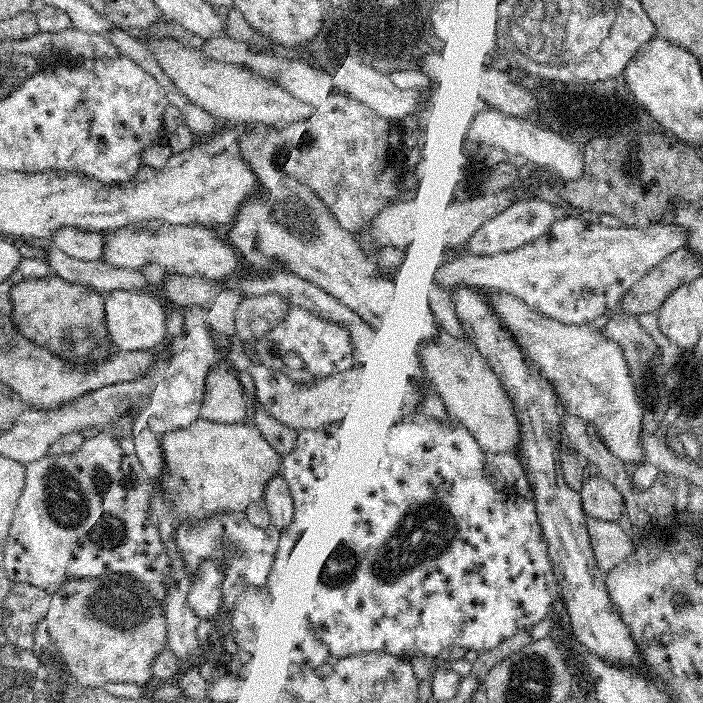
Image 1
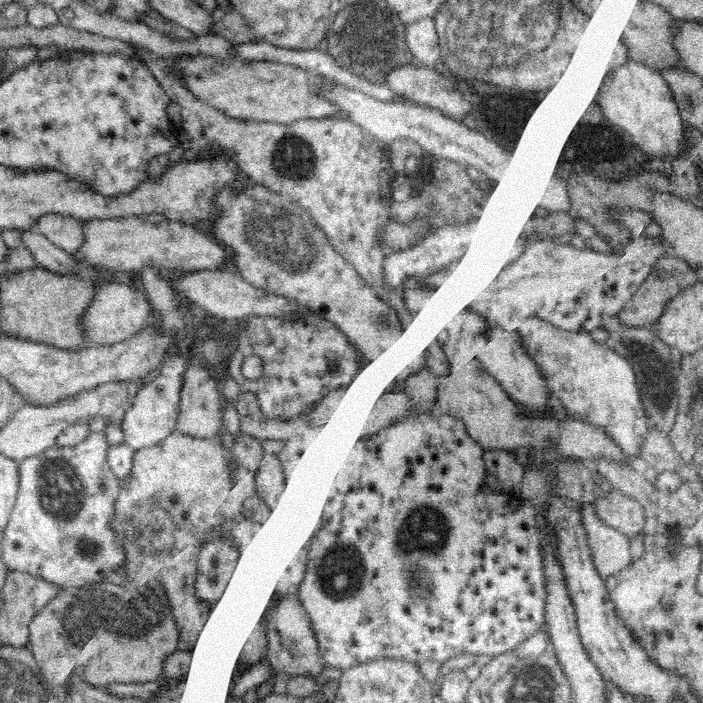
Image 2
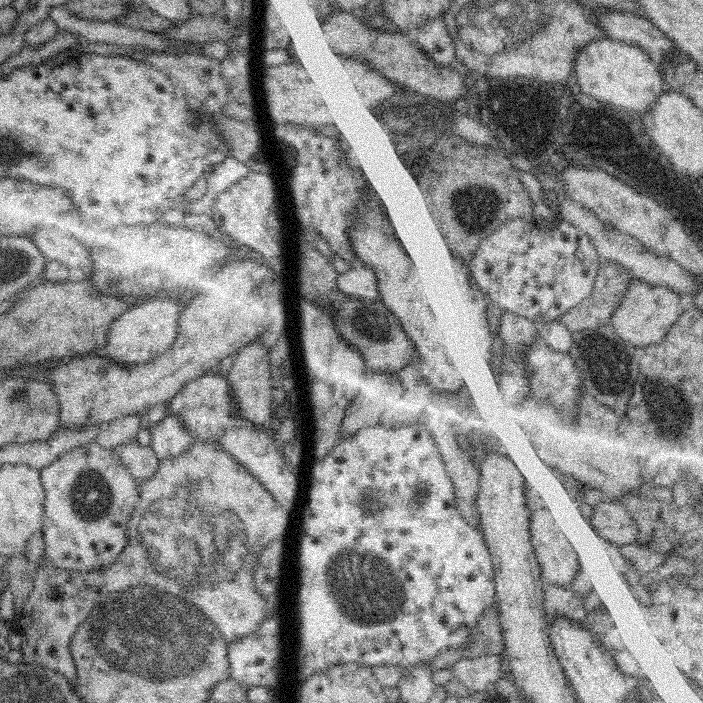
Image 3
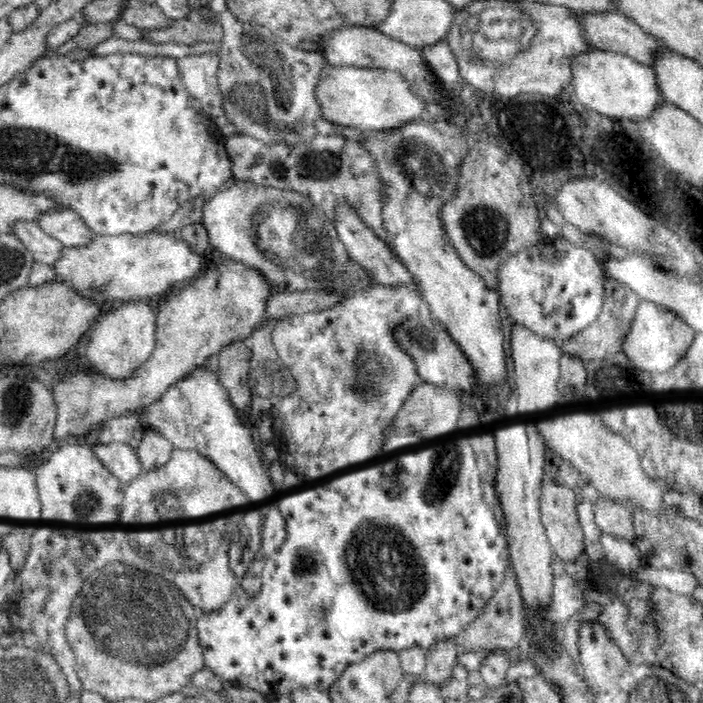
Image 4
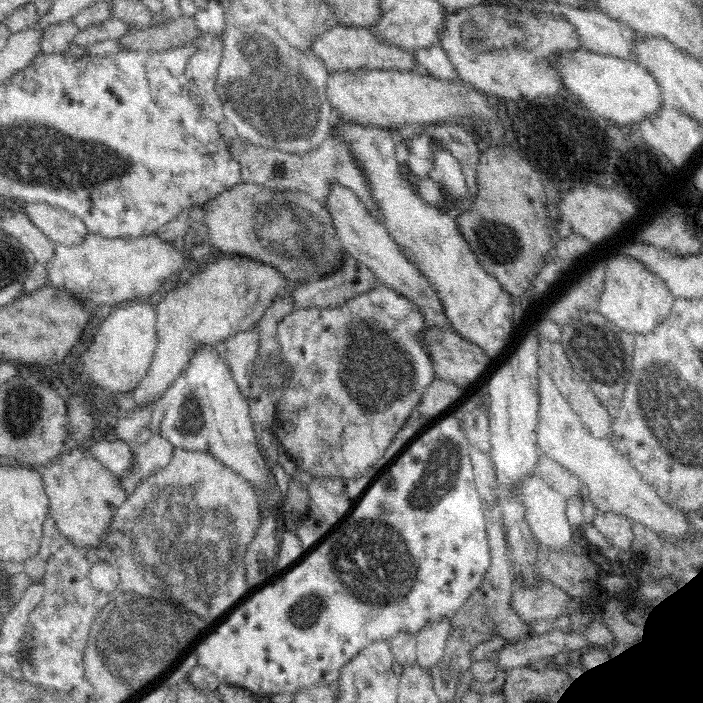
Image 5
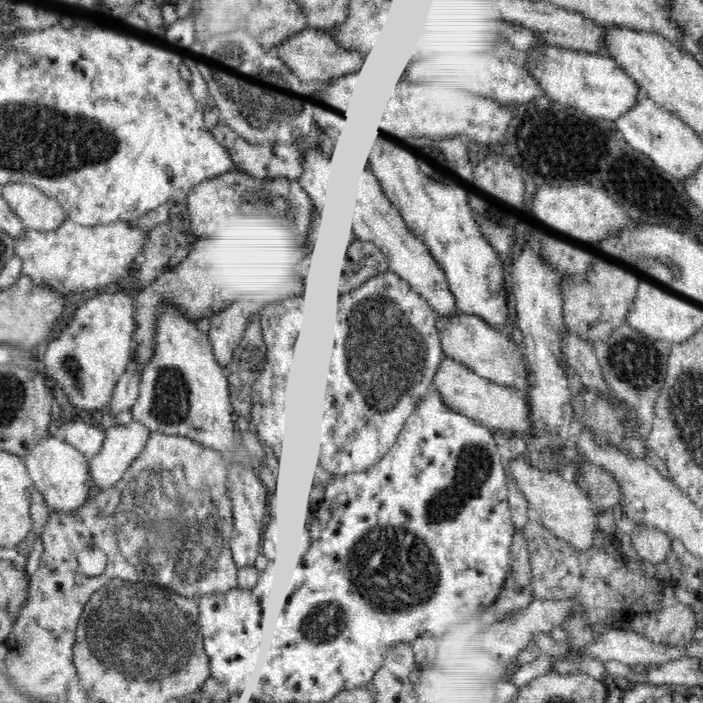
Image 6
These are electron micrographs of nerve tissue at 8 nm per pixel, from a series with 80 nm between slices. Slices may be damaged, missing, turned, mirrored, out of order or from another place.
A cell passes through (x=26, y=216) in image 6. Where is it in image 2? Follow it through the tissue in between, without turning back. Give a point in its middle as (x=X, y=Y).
(x=68, y=233)

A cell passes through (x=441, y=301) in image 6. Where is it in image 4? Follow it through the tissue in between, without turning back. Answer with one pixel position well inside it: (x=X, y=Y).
(x=365, y=248)

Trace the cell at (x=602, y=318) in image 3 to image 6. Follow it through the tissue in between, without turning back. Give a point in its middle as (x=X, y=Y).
(x=592, y=312)

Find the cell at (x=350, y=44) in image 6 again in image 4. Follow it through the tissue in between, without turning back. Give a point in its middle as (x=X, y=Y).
(x=420, y=18)

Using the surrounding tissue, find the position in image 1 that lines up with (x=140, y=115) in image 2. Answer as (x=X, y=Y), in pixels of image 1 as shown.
(x=143, y=120)

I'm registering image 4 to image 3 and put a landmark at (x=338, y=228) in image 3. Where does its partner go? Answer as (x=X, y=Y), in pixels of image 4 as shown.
(x=385, y=234)

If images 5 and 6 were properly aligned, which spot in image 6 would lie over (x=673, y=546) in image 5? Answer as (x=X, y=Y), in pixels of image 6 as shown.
(x=702, y=553)

